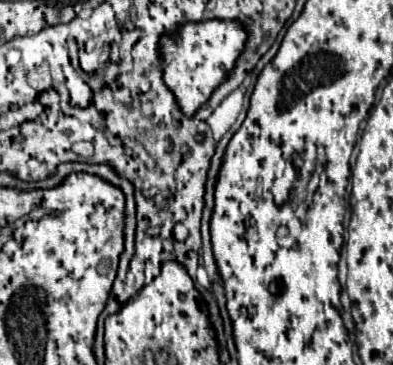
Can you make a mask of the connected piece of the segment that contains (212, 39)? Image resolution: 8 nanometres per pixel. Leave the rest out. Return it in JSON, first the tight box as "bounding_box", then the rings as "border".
{"bounding_box":[163,22,247,114],"border":[[[199,22],[181,26],[173,36],[163,36],[163,70],[165,82],[173,90],[179,100],[179,106],[185,114],[195,114],[203,102],[211,96],[215,86],[219,86],[229,74],[231,66],[235,66],[235,58],[239,50],[243,50],[243,42],[247,34],[243,34],[243,26],[239,22]]]}

